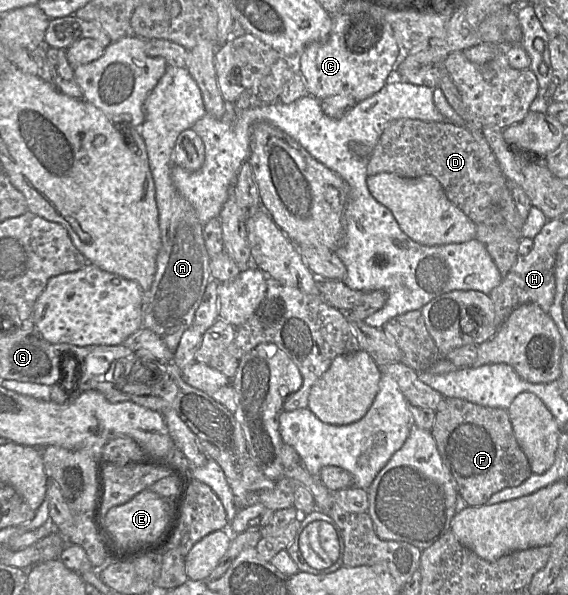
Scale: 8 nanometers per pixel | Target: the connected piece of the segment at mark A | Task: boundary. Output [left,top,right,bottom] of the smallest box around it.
[139,65,212,353]

